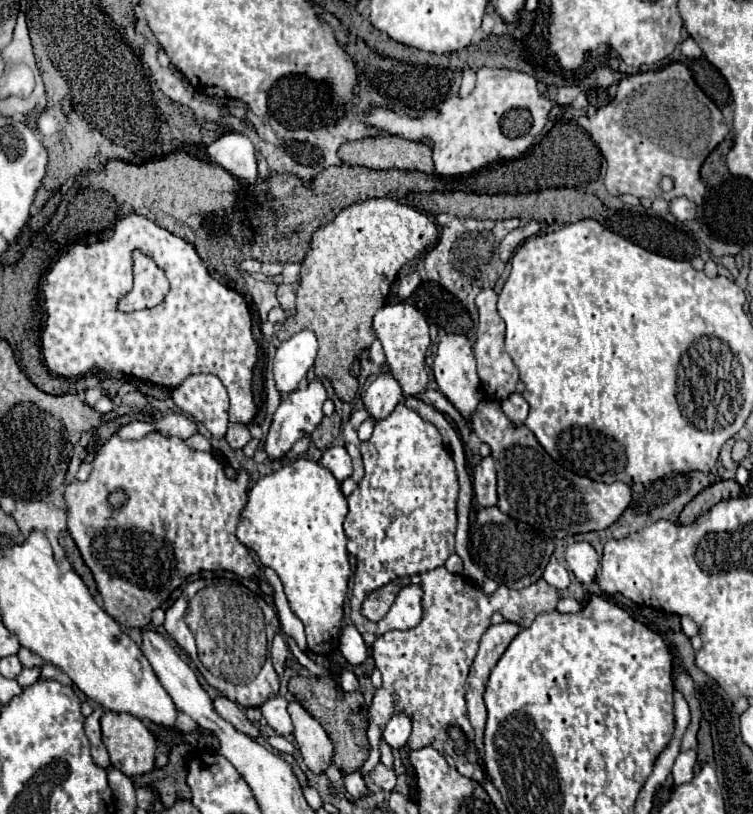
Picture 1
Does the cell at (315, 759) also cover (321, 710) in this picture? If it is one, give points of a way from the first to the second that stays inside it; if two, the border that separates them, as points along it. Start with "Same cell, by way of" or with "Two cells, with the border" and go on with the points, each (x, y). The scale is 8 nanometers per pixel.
Two cells, with the border (295, 699), (322, 724), (324, 730), (328, 733), (333, 744), (333, 763)

